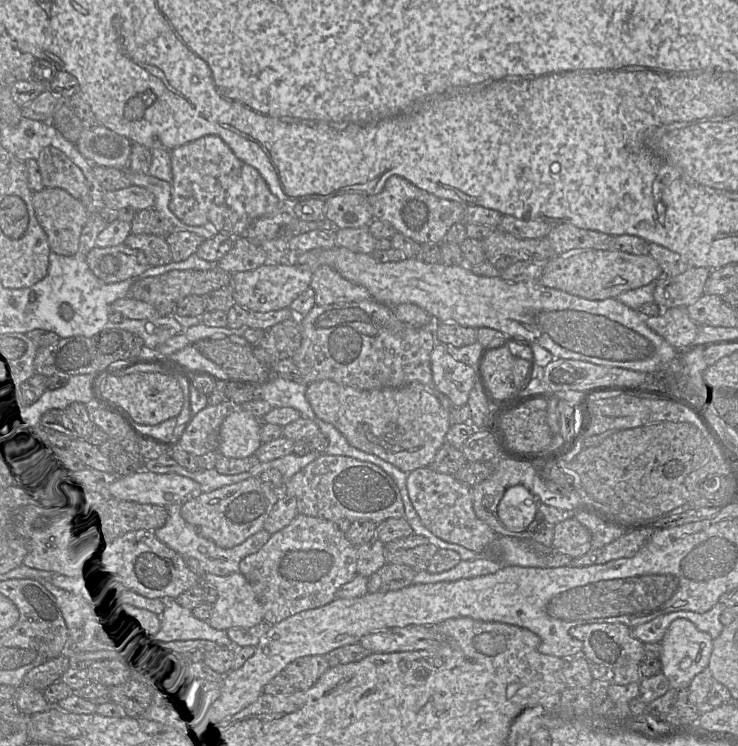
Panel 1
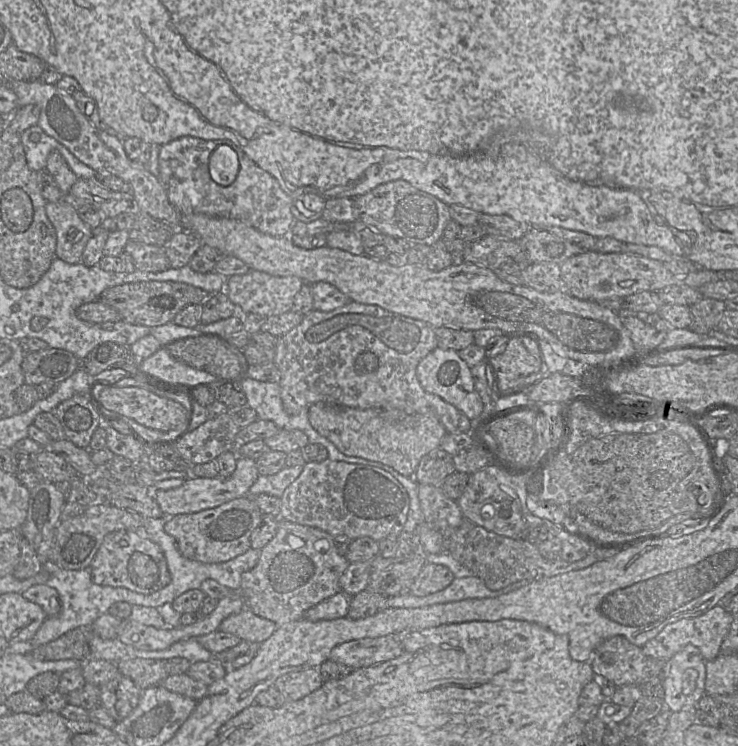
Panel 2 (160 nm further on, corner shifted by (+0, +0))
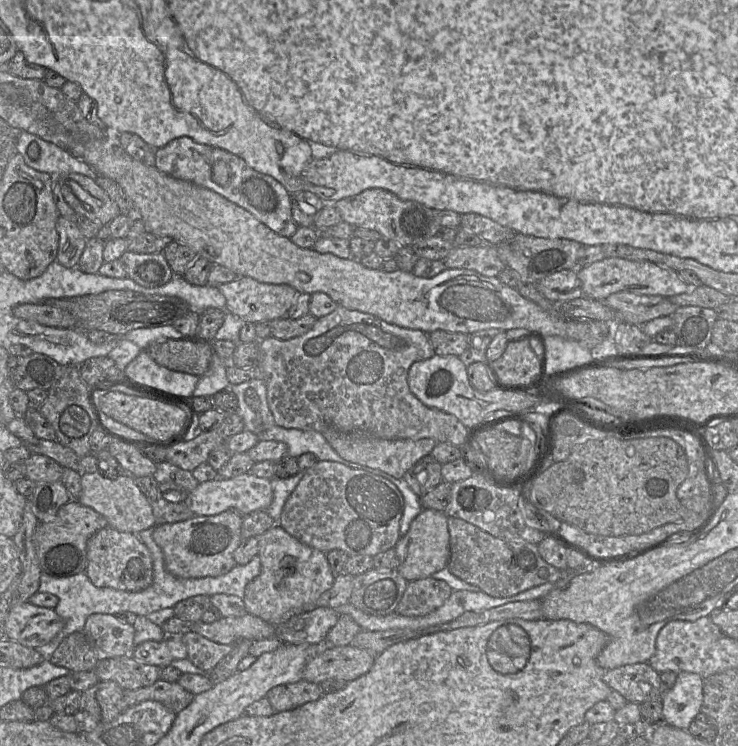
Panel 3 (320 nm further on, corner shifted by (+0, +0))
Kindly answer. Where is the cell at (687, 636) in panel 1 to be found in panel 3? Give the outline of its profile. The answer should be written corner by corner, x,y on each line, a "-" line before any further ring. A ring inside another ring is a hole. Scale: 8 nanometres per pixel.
680,672
674,686
662,693
663,720
687,730
703,703
703,678
696,673

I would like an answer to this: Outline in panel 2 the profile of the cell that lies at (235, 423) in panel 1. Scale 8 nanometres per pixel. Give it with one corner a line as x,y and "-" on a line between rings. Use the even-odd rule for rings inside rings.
238,458
235,471
227,478
219,476
215,478
188,477
188,479
177,488
170,490
153,489
153,498
156,500
166,517
196,513
206,509
215,508
233,499
246,496
258,476
259,474
255,460

